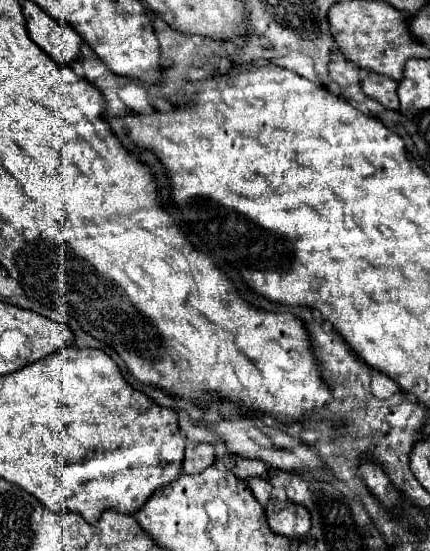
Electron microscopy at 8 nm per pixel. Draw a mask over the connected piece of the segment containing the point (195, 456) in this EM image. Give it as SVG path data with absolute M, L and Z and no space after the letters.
M194 442L186 446L186 460L184 460L184 472L186 474L198 474L204 468L212 466L216 460L214 446L204 442Z

